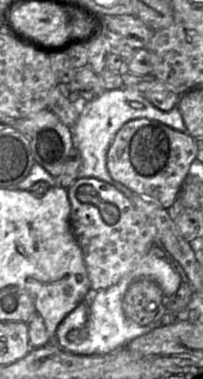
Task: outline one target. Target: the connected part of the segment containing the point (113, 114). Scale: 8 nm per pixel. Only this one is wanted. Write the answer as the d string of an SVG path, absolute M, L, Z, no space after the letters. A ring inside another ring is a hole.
M124 87L121 89L106 90L100 97L87 102L80 113L76 125L72 129L74 147L81 152L82 156L78 178L92 177L109 183L130 199L134 192L110 176L106 165L107 153L112 141L122 126L131 120L140 118L156 120L177 131L187 133L178 106L165 112L156 108L143 94L136 90Z

